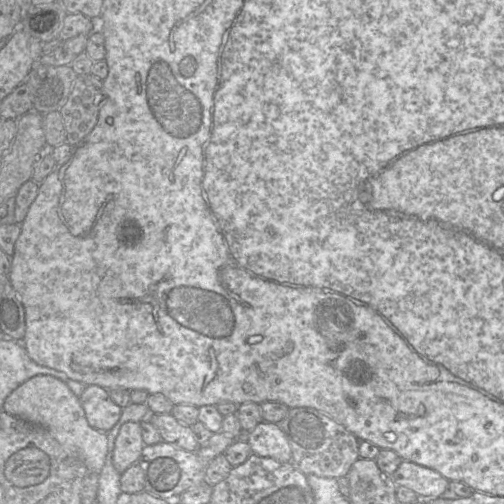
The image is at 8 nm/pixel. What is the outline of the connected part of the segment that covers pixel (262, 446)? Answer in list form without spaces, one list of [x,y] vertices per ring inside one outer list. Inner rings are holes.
[[[262,421],[250,433],[252,452],[280,462],[290,462],[292,452],[287,437],[278,424]]]

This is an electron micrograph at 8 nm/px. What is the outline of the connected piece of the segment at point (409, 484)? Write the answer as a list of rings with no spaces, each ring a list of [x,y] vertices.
[[[406,460],[401,462],[391,477],[396,486],[413,490],[421,499],[440,497],[449,488],[450,482],[439,472]]]

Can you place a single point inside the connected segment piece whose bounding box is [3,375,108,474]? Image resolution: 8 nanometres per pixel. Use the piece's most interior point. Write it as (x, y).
(44, 400)

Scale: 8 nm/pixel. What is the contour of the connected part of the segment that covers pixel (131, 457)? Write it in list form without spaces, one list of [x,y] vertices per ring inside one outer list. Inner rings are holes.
[[[126,422],[123,424],[116,437],[113,451],[115,469],[122,474],[131,465],[137,463],[144,446],[140,423]]]

